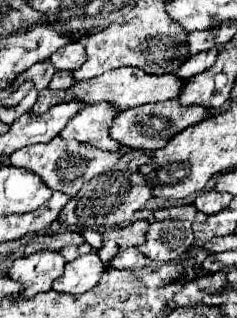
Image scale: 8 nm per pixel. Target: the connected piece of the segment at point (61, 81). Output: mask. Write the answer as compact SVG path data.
M56 72L54 74L54 78L52 78L52 82L50 82L50 86L48 88L60 88L60 90L68 90L70 86L74 86L74 76L72 76L72 72Z

